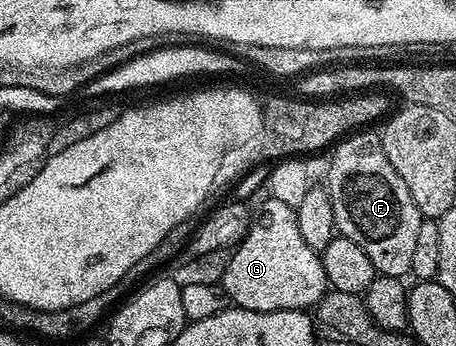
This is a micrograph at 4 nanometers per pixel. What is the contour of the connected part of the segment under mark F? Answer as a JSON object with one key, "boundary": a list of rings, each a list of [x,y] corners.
{"boundary":[[[371,131],[344,136],[330,150],[325,188],[333,203],[338,236],[353,239],[369,255],[376,274],[403,279],[410,274],[417,230],[425,218],[413,203],[409,187],[401,183],[401,175],[393,171],[393,163],[383,154],[380,134],[367,132]]]}

